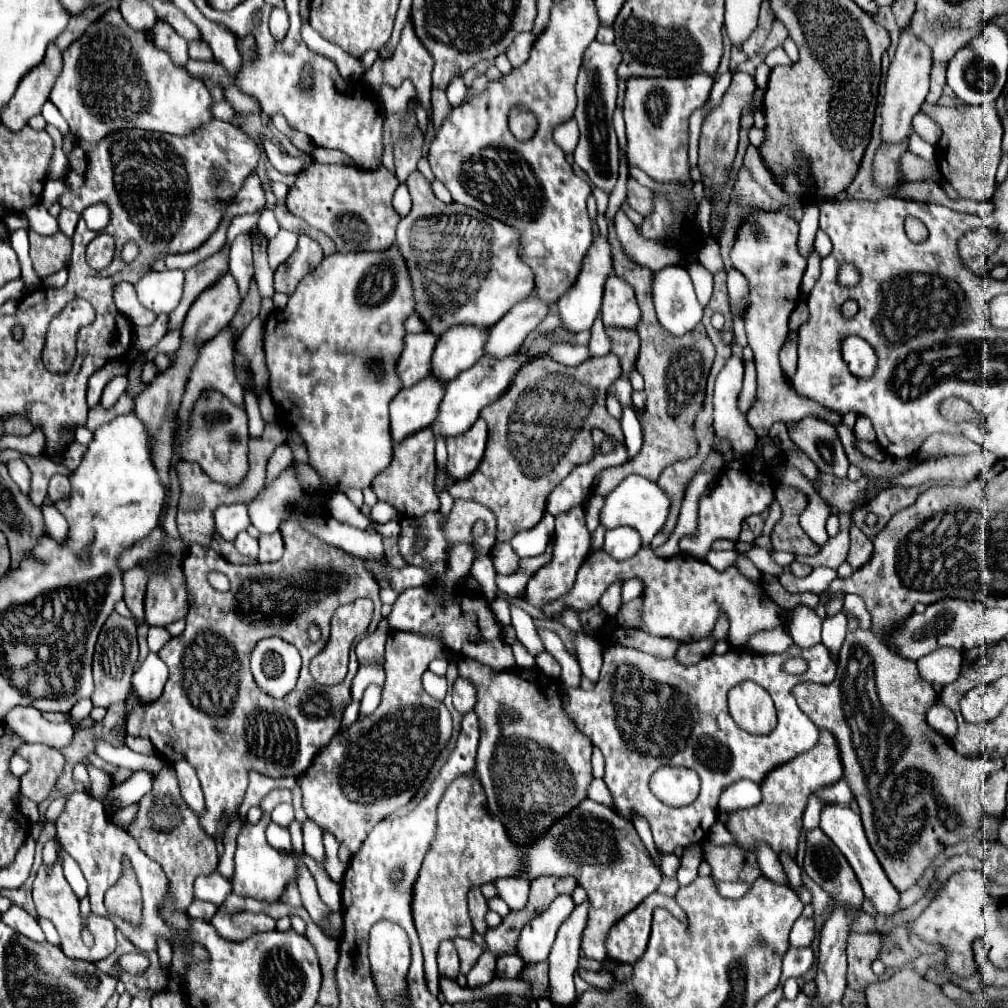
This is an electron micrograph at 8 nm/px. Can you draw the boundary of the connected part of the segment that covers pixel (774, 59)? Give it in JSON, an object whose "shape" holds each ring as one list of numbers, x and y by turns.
{"shape":[[778,45,776,49,772,49,770,51,770,55,766,55,766,65,772,69,772,67,776,67,776,65,792,65,792,61,790,61,790,57,786,55,786,51,784,51,784,47,782,45]]}

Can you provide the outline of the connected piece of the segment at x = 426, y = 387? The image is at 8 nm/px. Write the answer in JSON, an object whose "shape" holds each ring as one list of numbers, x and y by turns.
{"shape":[[422,379,410,389,400,389,398,395,390,401,390,435,392,443,400,443,412,433,430,427,438,405,442,401,444,385]]}

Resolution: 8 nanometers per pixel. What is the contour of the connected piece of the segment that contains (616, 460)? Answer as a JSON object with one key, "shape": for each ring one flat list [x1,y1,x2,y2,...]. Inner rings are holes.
{"shape":[[592,429,592,437,594,437,594,443,596,443,596,451,594,451,592,459,582,463,582,465,576,465,572,469,572,473,552,491,552,495,548,497,548,503,546,503,546,511,550,515,558,515,558,513,570,509,570,505,582,503,582,499,590,493,592,479,602,469,628,463,628,447,624,443,616,441,614,443,614,451,604,455,604,453,600,453,600,441,602,439,610,441,608,433,604,433,600,429]]}

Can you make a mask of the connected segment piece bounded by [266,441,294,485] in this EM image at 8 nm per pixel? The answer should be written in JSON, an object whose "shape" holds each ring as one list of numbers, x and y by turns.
{"shape":[[288,441,280,443,274,453,270,455,268,459,268,465,266,465,266,485,270,485,286,467,290,467,290,463,294,461,294,455,292,455,292,449,288,445]]}

